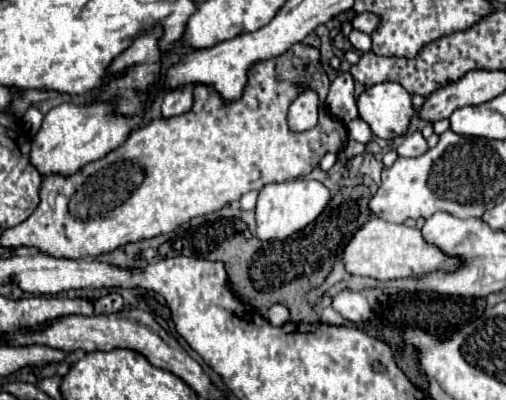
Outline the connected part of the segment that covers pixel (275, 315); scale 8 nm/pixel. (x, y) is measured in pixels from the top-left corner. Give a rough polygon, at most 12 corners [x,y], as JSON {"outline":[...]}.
{"outline":[[275,304],[265,312],[273,326],[289,322],[289,310]]}

